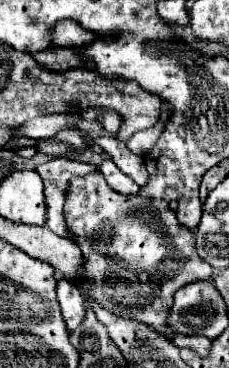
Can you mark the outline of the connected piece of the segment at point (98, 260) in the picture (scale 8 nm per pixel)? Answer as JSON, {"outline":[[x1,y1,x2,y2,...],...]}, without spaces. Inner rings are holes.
{"outline":[[97,171,89,173,87,177,71,179,71,185,67,187,63,215,75,245,79,245,83,259,87,261,87,265,83,265,83,273,79,273,79,277,83,277,83,289,87,289,87,295,95,297,95,301,103,305,103,309,107,309,109,313,119,313,121,317,143,321,147,327,163,333,163,337,171,341,175,331,167,325,167,309,171,309,175,291,187,283,211,279,213,267,197,255,193,233,179,225,175,211,169,209,167,201,115,193,107,185,105,177]]}

